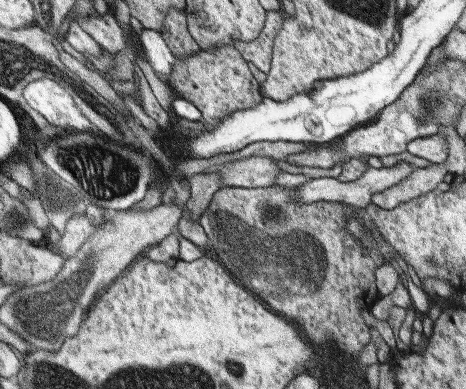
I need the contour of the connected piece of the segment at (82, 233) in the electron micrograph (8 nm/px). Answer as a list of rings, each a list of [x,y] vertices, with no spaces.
[[[75,214],[71,217],[67,223],[63,235],[57,246],[49,243],[49,248],[53,249],[58,255],[59,252],[63,252],[65,256],[75,256],[88,242],[98,226],[95,226],[87,216],[81,216],[81,214]]]

